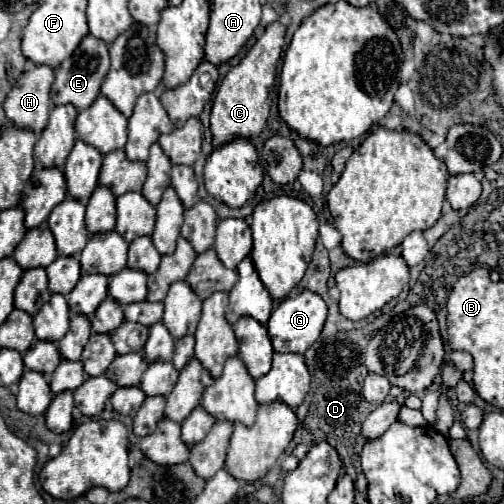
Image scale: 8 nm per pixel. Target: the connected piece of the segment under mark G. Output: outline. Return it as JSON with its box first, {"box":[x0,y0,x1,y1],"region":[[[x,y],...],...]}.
{"box":[266,290,328,354],"region":[[[304,290],[300,294],[292,294],[286,300],[282,300],[272,310],[272,316],[270,316],[268,324],[266,324],[274,352],[304,354],[320,338],[320,332],[322,332],[324,322],[326,322],[326,314],[328,314],[326,302],[318,294],[314,294],[310,290]]]}

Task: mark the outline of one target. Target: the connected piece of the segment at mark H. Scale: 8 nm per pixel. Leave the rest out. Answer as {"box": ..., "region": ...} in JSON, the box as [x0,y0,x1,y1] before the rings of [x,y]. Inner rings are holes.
{"box":[4,66,54,134],"region":[[[34,66],[24,72],[14,88],[6,94],[4,114],[6,118],[22,128],[40,134],[46,128],[48,114],[52,108],[50,86],[54,82],[54,72],[48,66]]]}

